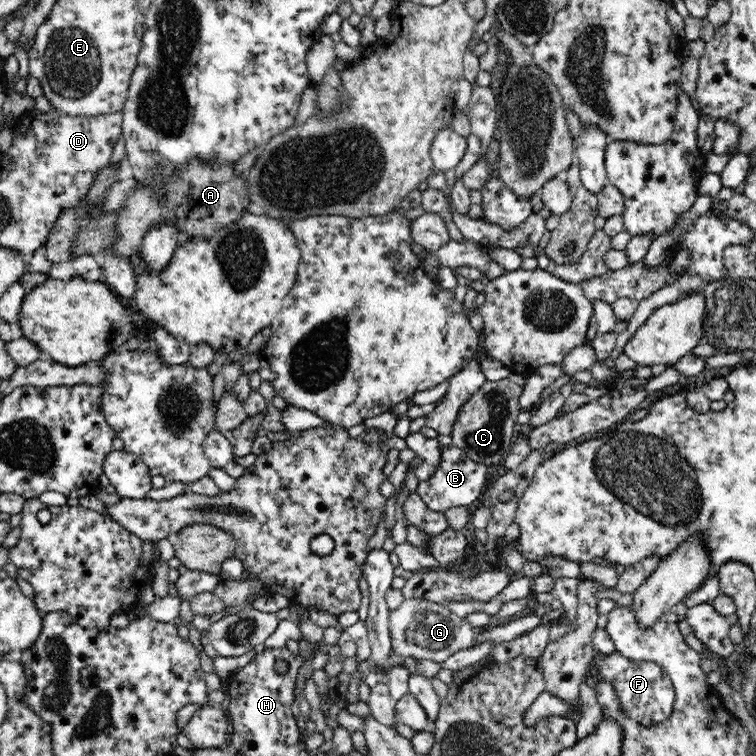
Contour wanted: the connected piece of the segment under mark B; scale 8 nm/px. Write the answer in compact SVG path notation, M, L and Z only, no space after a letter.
M442 445L439 463L433 475L426 480L419 481L417 492L428 508L436 512L444 512L458 506L474 507L478 505L478 498L482 491L486 491L488 487L486 470L488 470L487 464L475 461L460 448L454 445Z

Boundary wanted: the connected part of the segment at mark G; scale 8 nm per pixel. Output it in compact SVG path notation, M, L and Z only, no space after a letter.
M408 598L396 610L389 610L392 650L400 657L445 661L454 652L474 645L477 629L452 613L448 607L426 599Z

